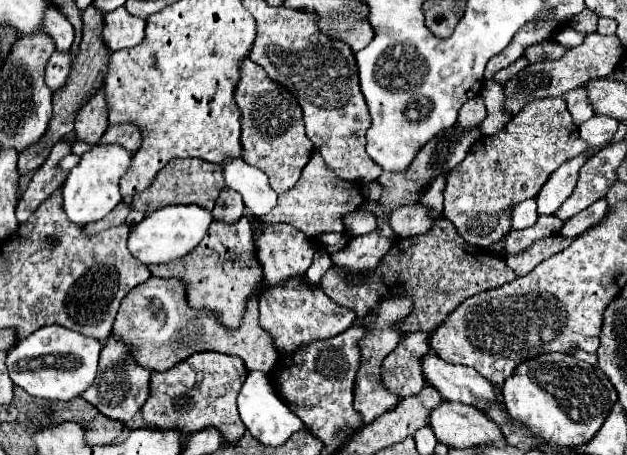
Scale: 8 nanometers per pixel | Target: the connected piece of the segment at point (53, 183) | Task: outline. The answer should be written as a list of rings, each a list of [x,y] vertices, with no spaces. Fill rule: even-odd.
[[[59,141],[53,149],[51,155],[47,157],[47,161],[41,165],[41,169],[33,175],[29,187],[25,189],[25,193],[19,199],[17,205],[17,221],[19,225],[27,223],[27,219],[33,215],[33,211],[49,197],[53,195],[53,191],[57,191],[61,187],[61,183],[67,179],[67,171],[59,169],[59,159],[63,159],[65,155],[71,153],[71,143]]]

